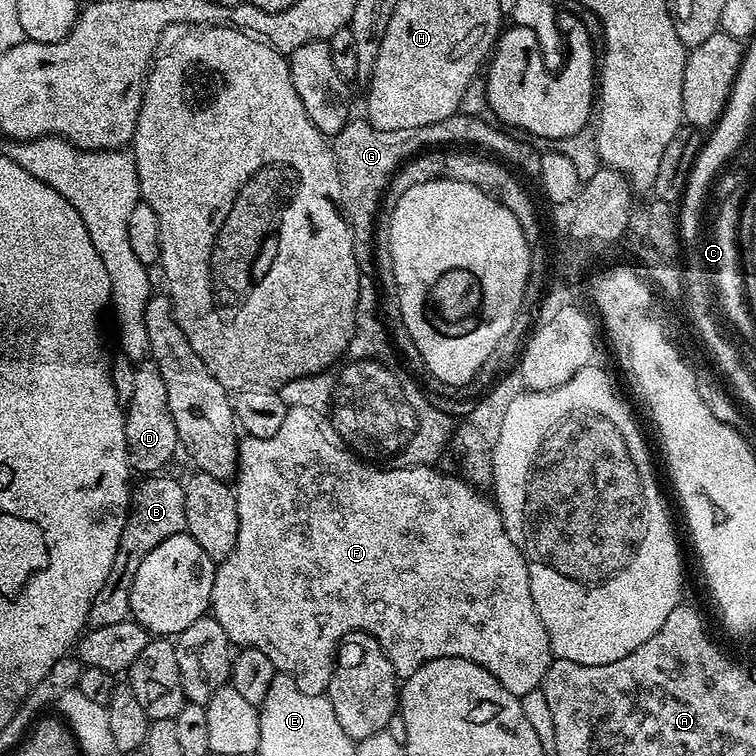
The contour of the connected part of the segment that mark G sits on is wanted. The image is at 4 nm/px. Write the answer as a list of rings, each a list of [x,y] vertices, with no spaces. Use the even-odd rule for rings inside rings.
[[[464,115],[442,118],[442,122],[430,122],[430,126],[418,126],[414,130],[393,132],[378,130],[369,124],[367,119],[352,118],[339,133],[331,137],[332,153],[344,181],[344,202],[348,204],[348,216],[352,216],[352,227],[355,229],[355,254],[361,274],[371,273],[374,268],[374,229],[378,224],[376,211],[381,211],[384,193],[388,190],[388,181],[395,176],[396,169],[413,156],[429,150],[440,150],[445,146],[471,146],[481,153],[491,154],[507,162],[513,169],[521,168],[532,178],[539,177],[539,151],[535,152],[530,145],[515,140],[511,131],[497,126],[491,119],[488,121],[480,116]]]

